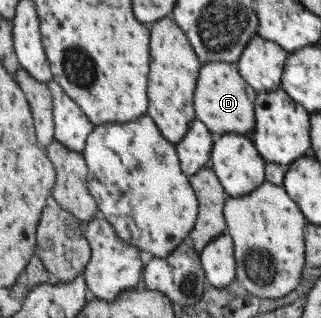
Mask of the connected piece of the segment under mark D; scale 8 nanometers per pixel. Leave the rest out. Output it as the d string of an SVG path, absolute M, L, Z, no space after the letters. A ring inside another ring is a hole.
M213 61L202 64L194 91L194 110L196 119L202 121L214 136L236 133L251 136L255 127L254 103L257 91L250 86L238 72L236 63Z

